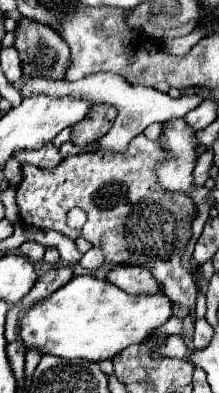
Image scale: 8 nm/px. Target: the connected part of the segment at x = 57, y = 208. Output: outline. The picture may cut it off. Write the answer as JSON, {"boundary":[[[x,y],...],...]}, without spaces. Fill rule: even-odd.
{"boundary":[[[140,134],[122,154],[114,154],[112,150],[82,152],[64,158],[54,170],[24,164],[24,180],[16,189],[16,203],[20,208],[20,220],[26,220],[26,226],[56,230],[70,240],[84,236],[92,246],[100,244],[108,264],[146,266],[154,278],[162,282],[168,298],[188,308],[192,320],[196,320],[194,278],[180,262],[186,242],[190,240],[194,202],[182,192],[168,192],[156,184],[152,168],[160,160],[162,150],[158,142]],[[74,206],[82,208],[88,216],[82,230],[72,230],[66,224],[66,214]]]}

